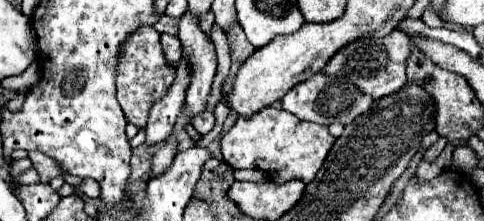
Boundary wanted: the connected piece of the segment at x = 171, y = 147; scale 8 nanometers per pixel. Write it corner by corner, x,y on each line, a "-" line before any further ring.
170,136
170,138
168,138
168,144
166,144
162,150
158,150
158,154
152,158
150,176
162,174
162,172
172,164
174,154
176,154
176,140
174,140
174,136

